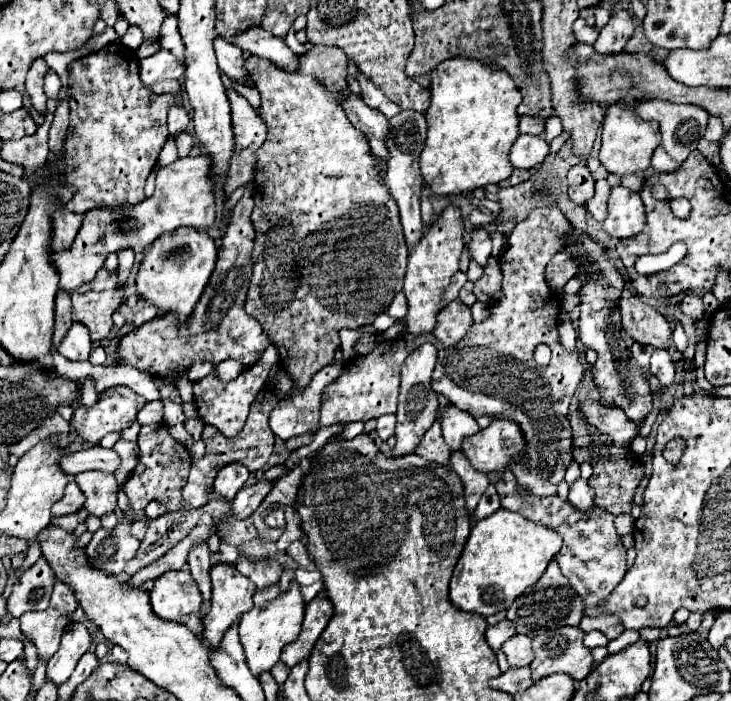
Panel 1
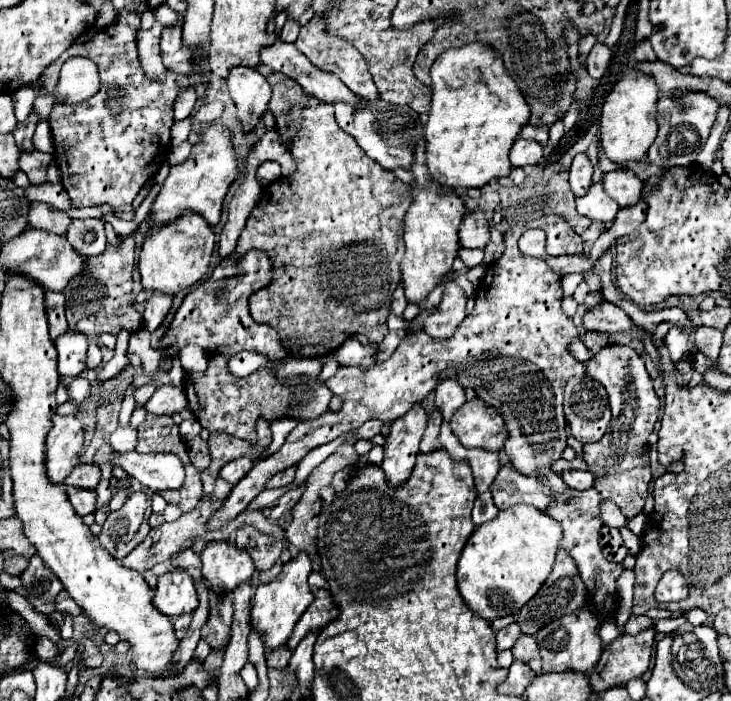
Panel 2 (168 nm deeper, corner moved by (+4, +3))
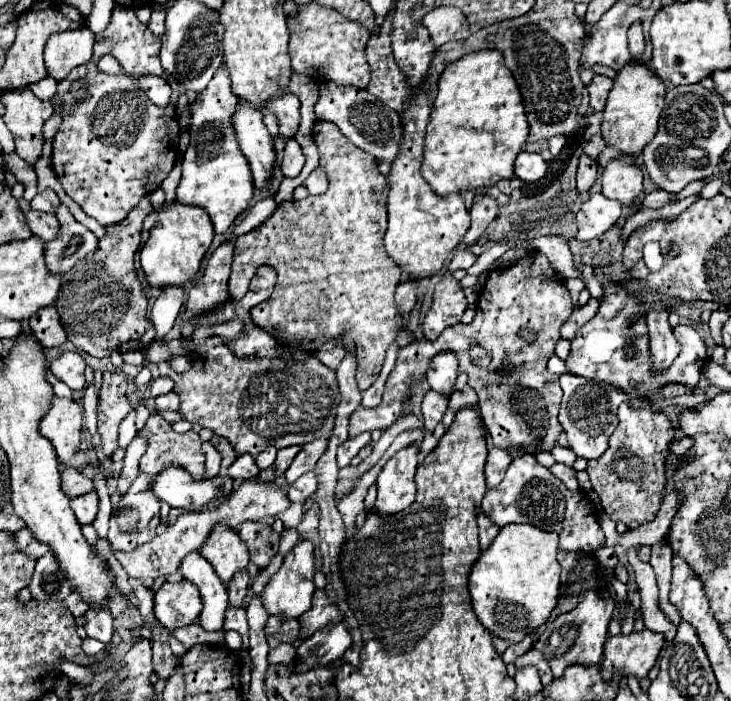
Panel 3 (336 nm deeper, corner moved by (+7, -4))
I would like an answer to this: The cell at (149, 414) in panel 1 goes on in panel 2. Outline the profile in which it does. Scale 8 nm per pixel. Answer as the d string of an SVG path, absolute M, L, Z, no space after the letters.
M160 385L144 407L148 413L154 413L154 415L174 415L186 409L186 405L188 401L186 401L184 389L174 385Z

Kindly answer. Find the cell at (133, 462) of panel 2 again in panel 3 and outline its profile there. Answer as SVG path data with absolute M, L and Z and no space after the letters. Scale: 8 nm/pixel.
M169 466L153 482L153 494L171 508L199 512L213 500L229 498L233 492L231 476L215 476L209 480L195 480L183 468Z

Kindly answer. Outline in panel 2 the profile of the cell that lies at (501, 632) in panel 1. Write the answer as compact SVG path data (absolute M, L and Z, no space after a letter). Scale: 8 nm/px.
M510 623L508 627L502 627L498 633L496 633L496 649L498 651L504 651L504 649L510 649L514 643L516 643L516 637L520 637L520 625L518 623Z

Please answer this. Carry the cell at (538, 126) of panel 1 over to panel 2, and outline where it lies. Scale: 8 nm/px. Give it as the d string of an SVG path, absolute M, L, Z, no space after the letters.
M524 125L520 131L520 137L546 145L548 143L548 127L546 125Z

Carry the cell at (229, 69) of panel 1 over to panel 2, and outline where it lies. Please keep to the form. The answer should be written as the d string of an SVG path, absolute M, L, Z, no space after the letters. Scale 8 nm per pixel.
M232 67L226 75L226 85L232 101L238 107L238 119L244 123L244 131L250 131L260 115L268 109L270 85L264 75L252 67Z

